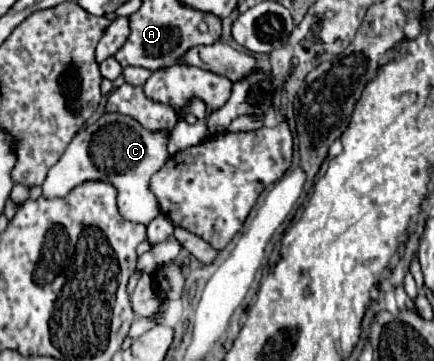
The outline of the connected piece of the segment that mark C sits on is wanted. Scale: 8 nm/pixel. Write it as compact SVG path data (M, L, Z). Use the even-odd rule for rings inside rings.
M106 112L94 124L84 126L80 132L76 132L62 158L48 170L48 176L42 184L42 196L66 196L72 188L84 182L104 180L118 192L116 200L122 218L138 224L150 224L160 214L160 206L154 194L148 190L148 182L152 174L156 174L170 158L166 144L168 132L152 132L132 116Z

